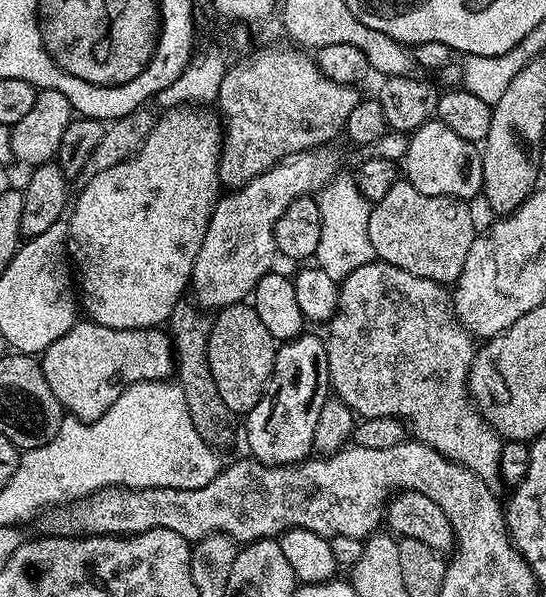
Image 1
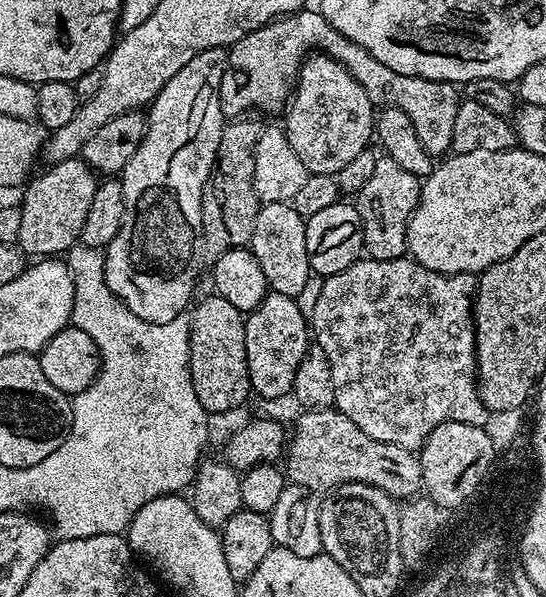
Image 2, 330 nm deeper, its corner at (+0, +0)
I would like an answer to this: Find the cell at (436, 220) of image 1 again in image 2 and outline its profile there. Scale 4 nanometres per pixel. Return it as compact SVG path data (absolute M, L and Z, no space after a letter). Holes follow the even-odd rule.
M387 158L377 159L374 174L370 174L366 186L355 193L354 203L362 218L364 252L373 260L398 260L405 255L408 246L408 220L420 201L421 177L402 170L398 162Z

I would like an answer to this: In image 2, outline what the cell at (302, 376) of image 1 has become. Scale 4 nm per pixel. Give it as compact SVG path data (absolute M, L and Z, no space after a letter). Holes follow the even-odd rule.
M269 291L253 312L247 313L246 358L252 392L264 400L280 400L291 393L298 366L310 347L310 320L304 316L293 297Z

